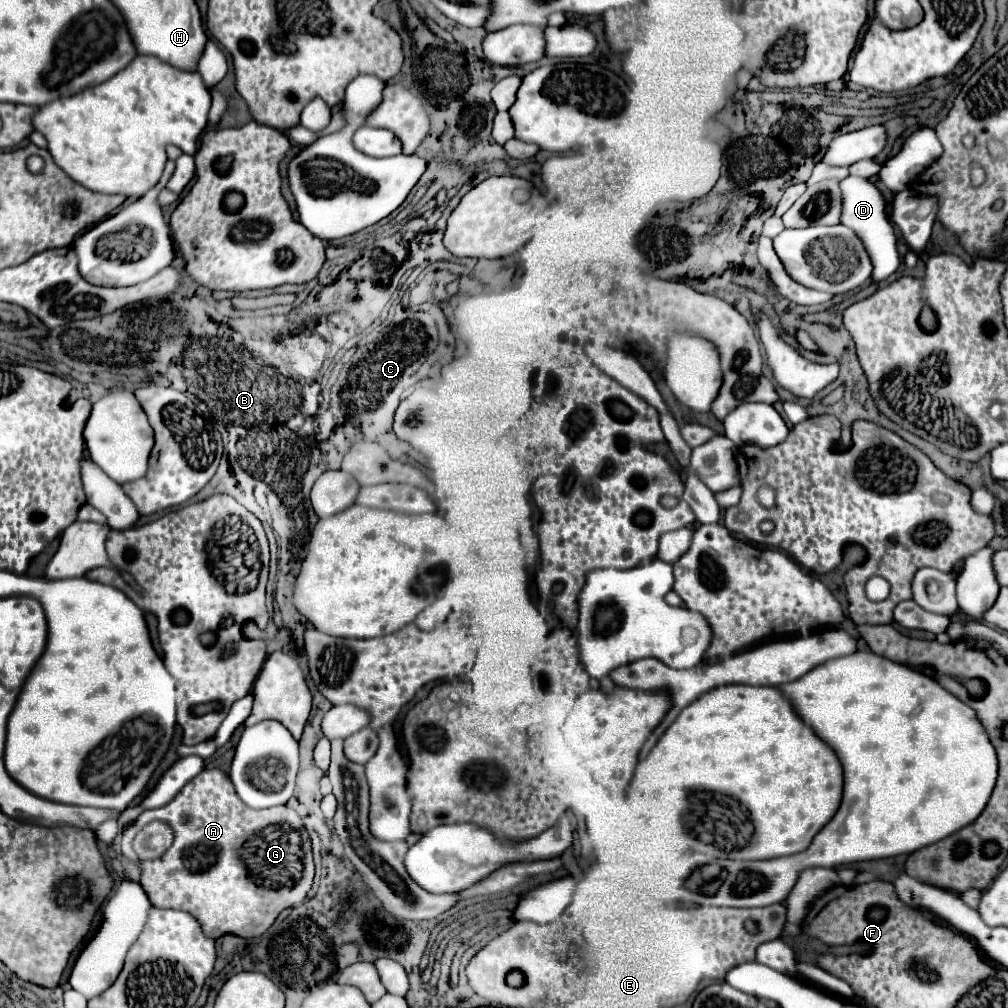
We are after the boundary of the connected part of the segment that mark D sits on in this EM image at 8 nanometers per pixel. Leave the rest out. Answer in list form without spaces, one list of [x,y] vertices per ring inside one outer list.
[[[847,176],[845,180],[841,180],[841,190],[843,190],[841,224],[851,228],[859,236],[859,240],[863,240],[863,246],[867,248],[867,254],[871,256],[871,264],[873,264],[871,280],[879,284],[885,278],[889,278],[901,264],[901,256],[897,254],[897,248],[895,248],[897,246],[895,232],[893,232],[893,226],[887,222],[885,200],[879,194],[879,190],[873,186],[873,182],[869,182],[867,178]]]

